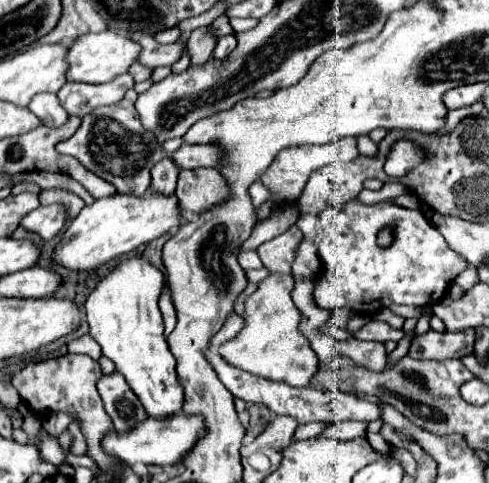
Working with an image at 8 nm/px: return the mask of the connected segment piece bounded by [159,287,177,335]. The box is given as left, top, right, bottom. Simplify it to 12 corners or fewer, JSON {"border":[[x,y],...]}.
{"border":[[169,287],[163,289],[159,307],[165,321],[165,335],[175,329],[177,315]]}

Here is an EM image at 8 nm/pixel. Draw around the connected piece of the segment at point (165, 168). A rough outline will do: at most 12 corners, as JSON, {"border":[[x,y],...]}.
{"border":[[171,157],[151,169],[151,189],[173,193],[179,167]]}

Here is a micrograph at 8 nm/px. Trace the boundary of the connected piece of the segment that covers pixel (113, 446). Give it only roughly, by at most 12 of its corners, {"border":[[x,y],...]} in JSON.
{"border":[[201,415],[149,417],[107,433],[129,465],[181,463],[205,433]]}

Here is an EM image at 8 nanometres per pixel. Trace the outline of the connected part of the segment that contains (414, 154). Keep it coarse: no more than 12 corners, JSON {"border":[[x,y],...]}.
{"border":[[397,141],[385,163],[389,177],[403,177],[423,163],[411,141]]}

